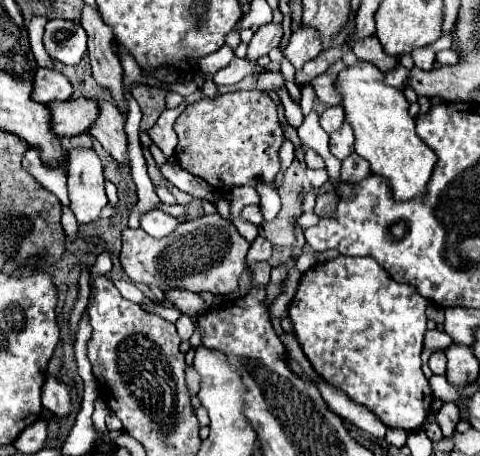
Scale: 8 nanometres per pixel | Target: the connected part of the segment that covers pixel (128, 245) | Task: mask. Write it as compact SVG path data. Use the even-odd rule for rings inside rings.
M215 213L181 223L179 229L165 239L155 239L143 229L125 229L119 261L133 283L155 285L161 291L185 289L193 293L211 291L217 295L229 295L237 289L239 275L245 271L247 249L249 243L237 233L237 229Z

